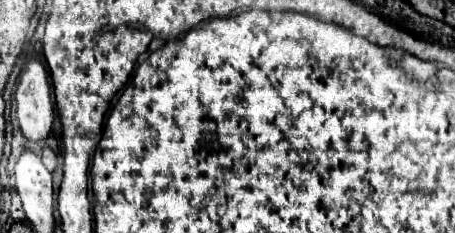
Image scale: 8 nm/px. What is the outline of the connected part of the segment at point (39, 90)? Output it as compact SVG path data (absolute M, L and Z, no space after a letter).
M31 60L17 84L17 120L27 140L39 142L51 134L53 128L53 102L49 76L39 60Z

